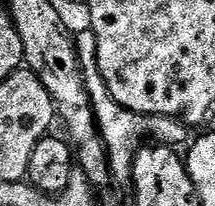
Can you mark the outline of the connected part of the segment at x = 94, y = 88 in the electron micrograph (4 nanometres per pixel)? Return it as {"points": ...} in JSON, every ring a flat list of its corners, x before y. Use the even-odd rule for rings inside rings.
{"points":[[92,30,77,32,75,43,77,46,77,59,81,61,85,75,87,94,93,103,93,112,97,116,97,129,105,139,105,145,109,148,109,170,114,181,128,181,133,175,133,160,137,156,138,148,142,147,147,131,153,132,154,141,173,142,169,140,181,140,185,136,187,125,182,120,171,120,166,116,140,116,138,112,129,112,115,98,111,98,111,90,103,82,103,78,97,69,97,43]]}

